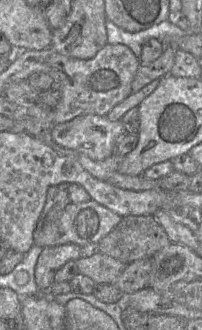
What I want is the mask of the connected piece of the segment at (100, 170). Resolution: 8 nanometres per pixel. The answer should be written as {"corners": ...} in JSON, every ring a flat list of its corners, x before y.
{"corners":[[42,132,39,136,35,136,43,141,45,144,54,149,58,154,67,156,78,161,82,167,89,172,93,177,106,181,110,175,117,172,118,165,120,163,120,157,116,152,104,160,96,161,92,160,88,156,79,153,75,150,62,147,55,143,50,132]]}

